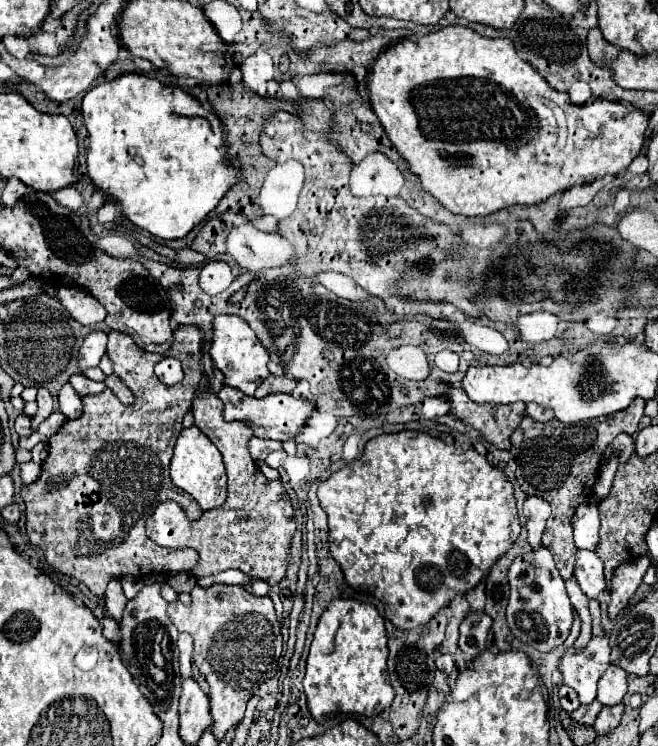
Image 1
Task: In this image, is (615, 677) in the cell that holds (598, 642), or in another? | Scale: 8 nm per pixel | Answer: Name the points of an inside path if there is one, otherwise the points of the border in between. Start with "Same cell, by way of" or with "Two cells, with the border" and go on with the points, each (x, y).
Two cells, with the border (596, 700), (597, 683), (600, 681), (600, 678), (604, 675), (604, 672), (606, 672), (609, 665)

